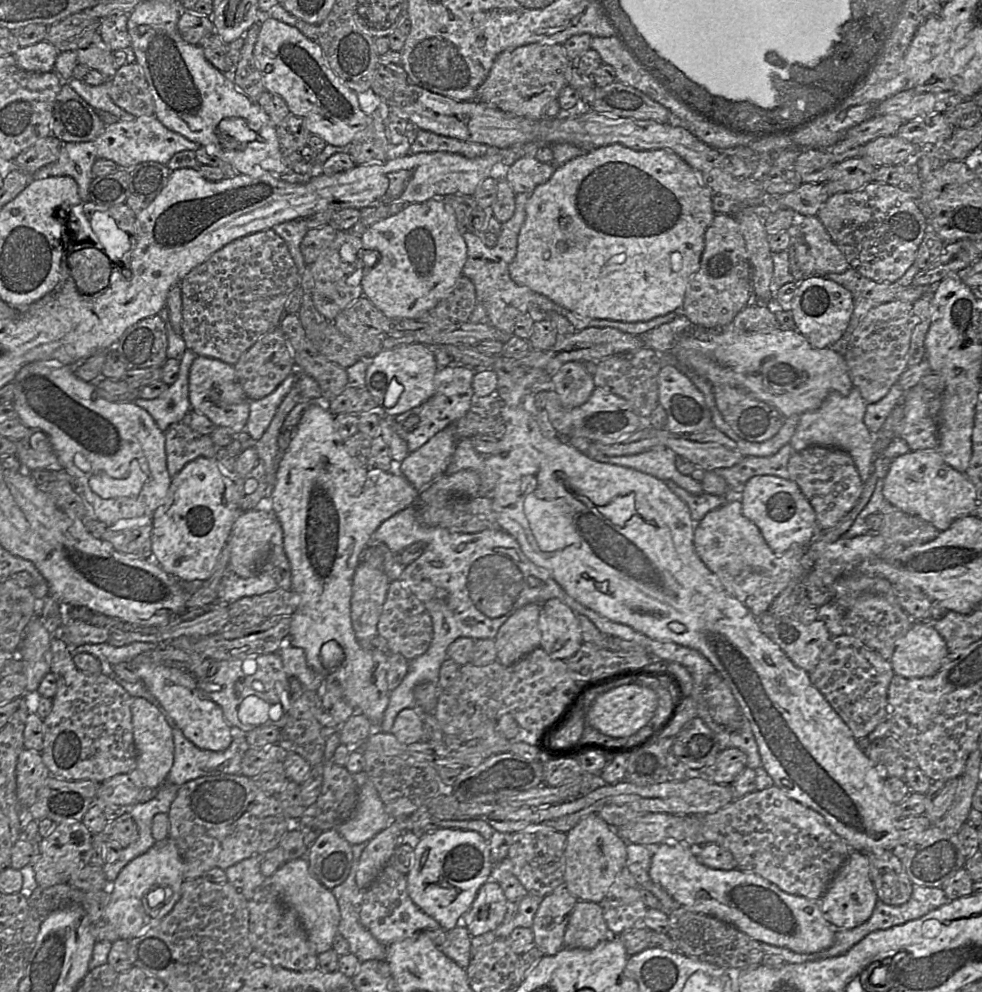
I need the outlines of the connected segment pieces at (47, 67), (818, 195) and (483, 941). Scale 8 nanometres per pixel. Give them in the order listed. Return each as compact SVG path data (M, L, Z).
M46 39L36 44L20 47L13 56L20 68L31 72L54 71L59 51Z
M801 184L794 191L779 196L780 209L791 209L798 215L815 216L829 197L825 184Z
M527 893L520 900L508 903L507 912L496 929L480 936L471 937L472 954L481 946L490 944L498 939L506 939L515 928L531 928L541 900L542 897Z

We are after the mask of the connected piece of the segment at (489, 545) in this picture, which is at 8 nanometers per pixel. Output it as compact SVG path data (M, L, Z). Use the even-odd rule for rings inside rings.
M411 505L383 521L371 539L386 545L395 555L416 542L426 544L425 551L416 560L401 566L396 572L396 579L424 604L433 624L429 648L409 661L407 674L400 685L390 692L383 720L380 727L375 728L382 732L391 731L399 712L416 708L414 688L418 684L438 684L440 667L447 659L447 649L452 642L460 637L494 640L502 624L529 603L542 605L556 598L576 614L587 617L605 636L626 641L647 639L646 635L627 625L612 622L570 597L546 570L531 562L517 541L502 529L464 534L440 527L425 527L417 520L417 506Z

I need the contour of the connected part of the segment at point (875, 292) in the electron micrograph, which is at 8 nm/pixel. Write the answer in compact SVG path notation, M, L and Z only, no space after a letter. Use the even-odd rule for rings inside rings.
M849 267L843 273L824 276L849 290L854 301L854 310L843 336L829 348L844 357L852 332L872 308L891 301L915 302L930 285L902 287L889 282L876 282L864 277Z

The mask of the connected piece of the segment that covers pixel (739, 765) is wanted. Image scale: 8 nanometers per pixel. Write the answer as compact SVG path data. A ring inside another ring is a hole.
M737 748L722 749L715 759L705 767L702 775L710 782L731 785L747 767L746 755Z

